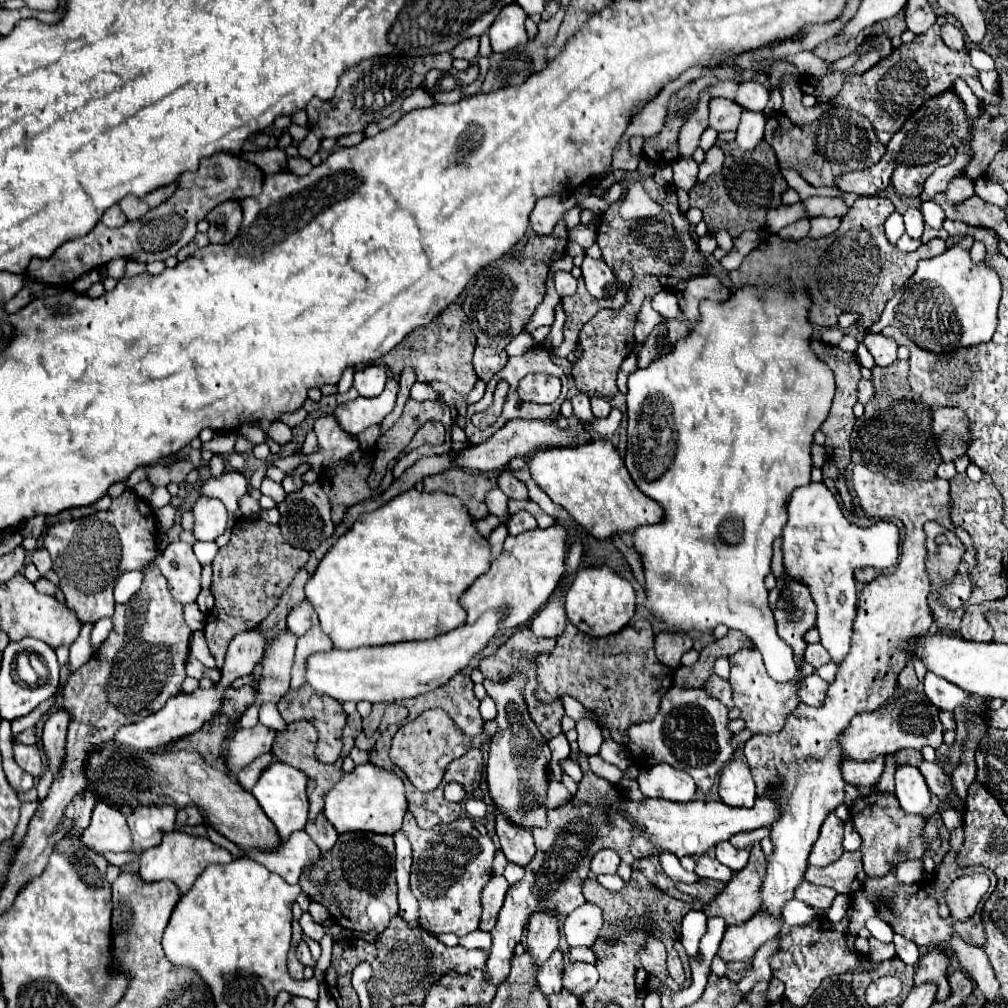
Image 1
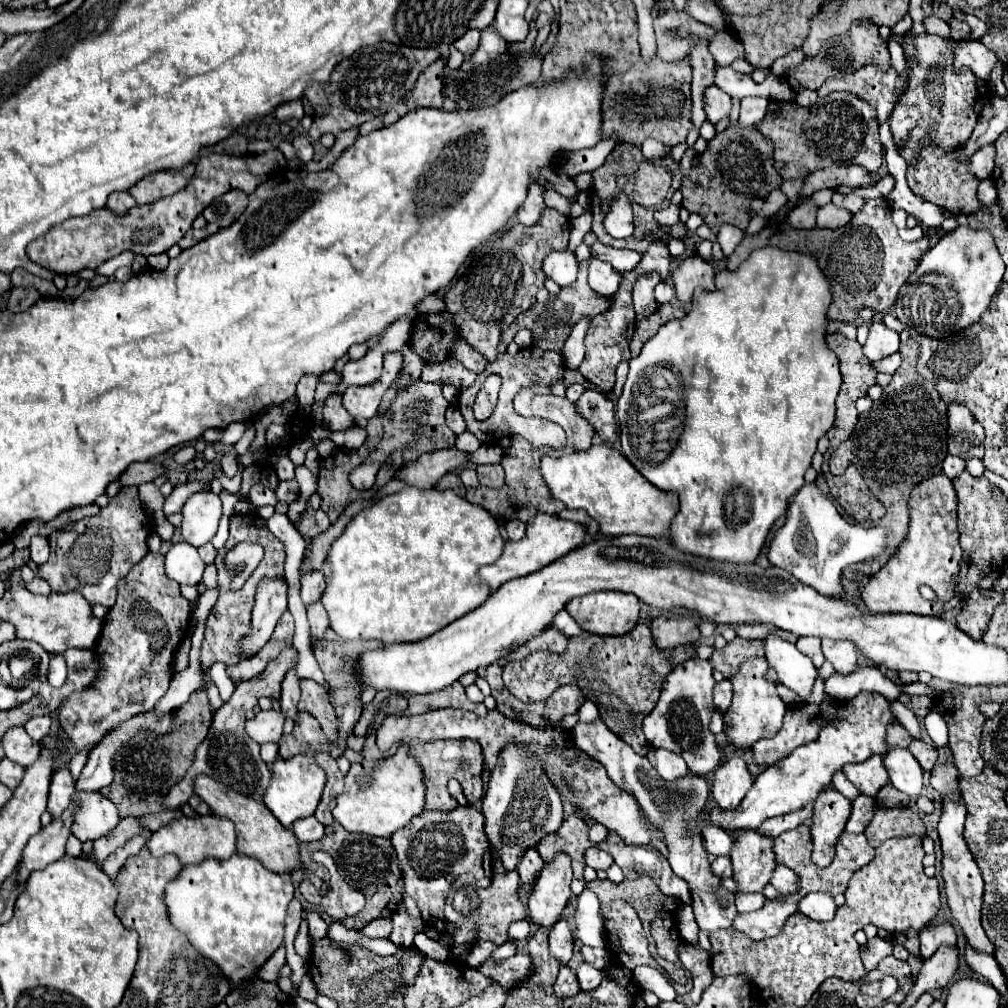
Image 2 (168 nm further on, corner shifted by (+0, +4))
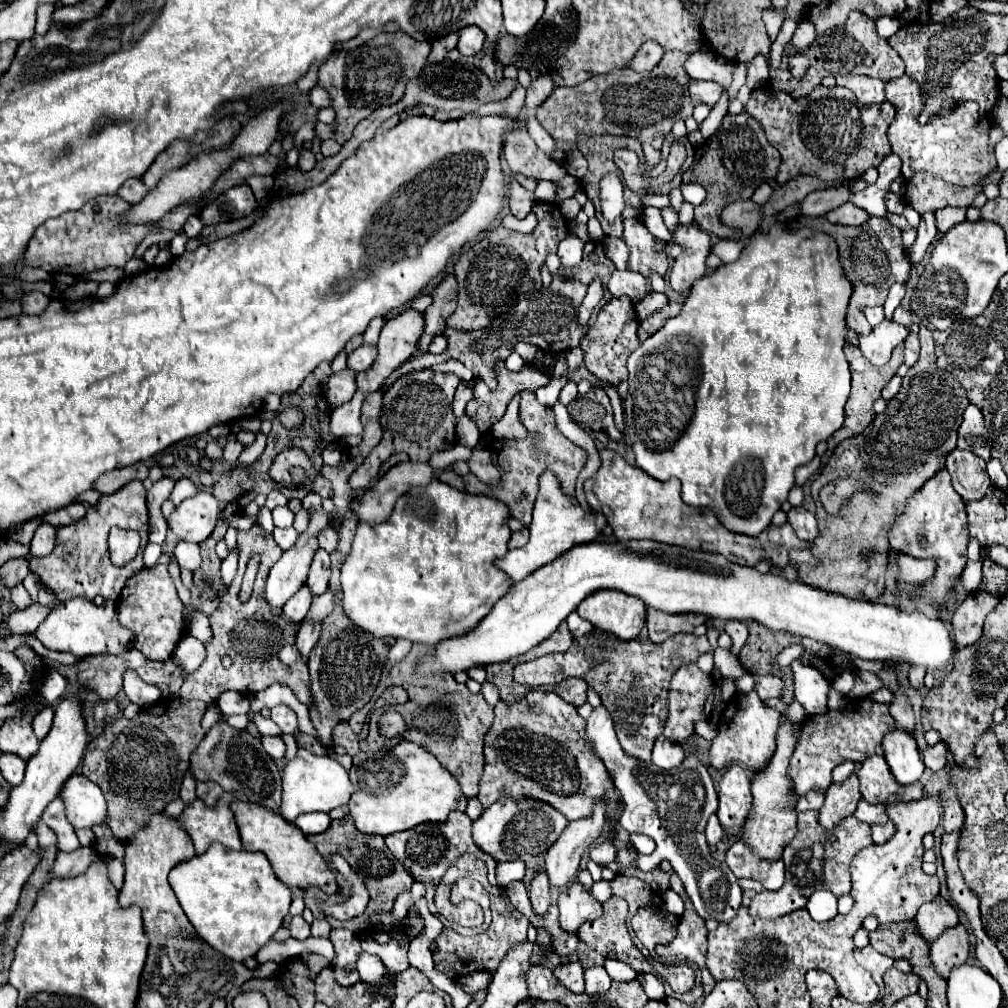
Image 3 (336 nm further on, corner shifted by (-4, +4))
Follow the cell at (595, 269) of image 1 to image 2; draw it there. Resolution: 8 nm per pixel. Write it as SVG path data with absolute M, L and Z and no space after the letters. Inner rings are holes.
M596 257L590 259L588 283L596 293L600 293L604 297L610 297L612 293L616 293L620 279L622 279L622 275L610 263L604 263L604 261L596 259Z

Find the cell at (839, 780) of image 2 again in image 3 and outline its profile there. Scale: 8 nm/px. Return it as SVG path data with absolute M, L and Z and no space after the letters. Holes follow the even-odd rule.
M844 761L842 765L838 765L838 767L834 769L832 779L834 779L836 783L844 783L844 781L854 773L854 769L856 769L856 765L854 765L852 761Z

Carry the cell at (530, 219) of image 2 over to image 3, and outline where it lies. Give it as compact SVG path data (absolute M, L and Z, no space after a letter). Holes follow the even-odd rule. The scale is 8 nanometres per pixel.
M518 181L510 183L510 211L514 217L524 219L534 205L534 193L524 189Z

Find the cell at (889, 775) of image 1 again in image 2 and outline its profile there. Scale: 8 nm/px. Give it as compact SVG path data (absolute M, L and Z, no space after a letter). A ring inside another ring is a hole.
M894 721L894 725L890 725L890 729L888 729L886 741L888 741L888 747L894 747L894 745L910 745L912 735L898 721Z

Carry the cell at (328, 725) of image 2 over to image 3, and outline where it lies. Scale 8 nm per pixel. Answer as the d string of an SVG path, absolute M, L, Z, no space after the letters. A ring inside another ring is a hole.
M258 523L248 529L240 531L238 529L238 575L234 583L228 587L228 591L222 595L218 609L210 615L210 625L212 625L212 639L206 641L206 659L204 663L186 677L180 697L184 699L200 699L204 703L214 703L224 691L238 691L244 695L254 695L262 689L266 689L272 683L286 683L288 687L294 689L296 697L306 705L314 705L314 697L310 693L310 673L306 663L302 661L294 637L298 631L298 625L288 625L288 621L282 621L280 615L270 613L266 609L266 601L262 601L262 589L268 577L270 567L280 559L282 549L276 545L274 537L266 533ZM252 551L260 553L260 569L254 581L254 591L248 603L238 601L238 585L242 581L244 573L244 559L250 557ZM230 655L234 665L230 669L222 667L222 657Z

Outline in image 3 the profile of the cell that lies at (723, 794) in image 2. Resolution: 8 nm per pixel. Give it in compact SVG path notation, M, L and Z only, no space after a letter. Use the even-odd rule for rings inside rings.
M732 765L724 769L720 789L720 807L718 807L718 819L728 835L742 831L742 821L746 821L746 813L750 811L750 775L744 767Z

